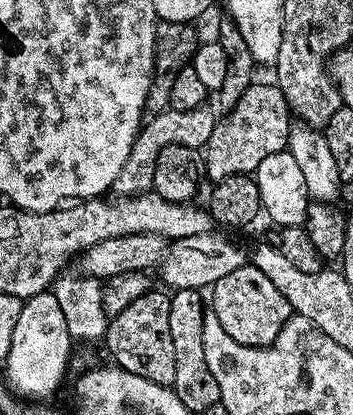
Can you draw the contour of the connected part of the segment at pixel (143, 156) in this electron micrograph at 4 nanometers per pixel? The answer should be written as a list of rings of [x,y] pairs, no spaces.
[[[209,108],[199,110],[164,110],[161,114],[152,115],[142,125],[137,134],[135,144],[131,148],[131,156],[127,156],[127,164],[123,164],[123,172],[115,180],[113,190],[118,195],[148,194],[153,190],[156,157],[168,145],[183,145],[200,151],[207,144],[215,125],[215,117]]]

